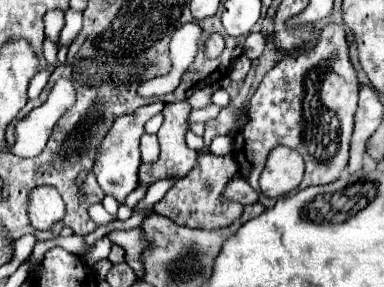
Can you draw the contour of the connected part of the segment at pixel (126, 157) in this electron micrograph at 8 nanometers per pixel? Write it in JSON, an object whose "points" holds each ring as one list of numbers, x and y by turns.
{"points":[[154,102,148,106,142,106,140,110,120,116,114,120,112,128,104,136,102,144,96,150,96,162,94,162,94,174,98,178,100,188,104,190,106,196,114,196,118,200,119,208,116,218,127,220,132,215,132,209,124,204,124,200,136,186,138,186,138,168,140,168,140,136,144,134,144,124,148,118,160,114,164,110,164,102]]}

